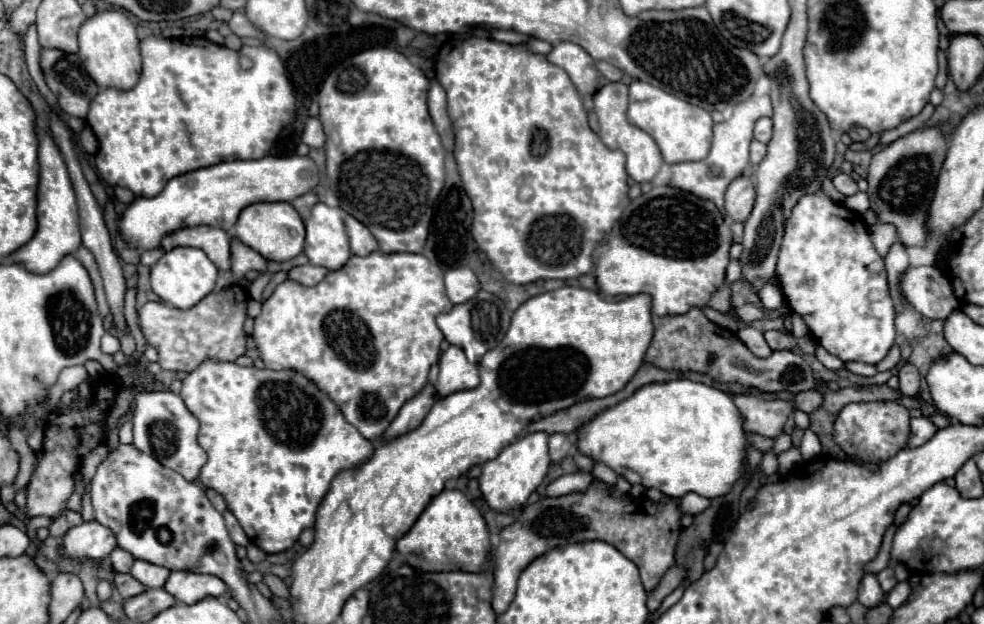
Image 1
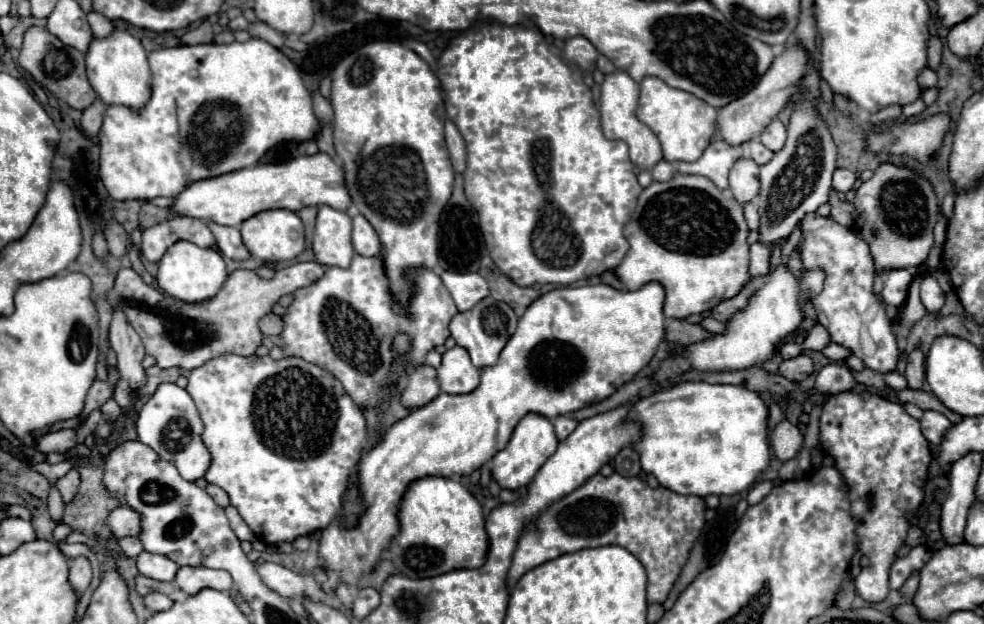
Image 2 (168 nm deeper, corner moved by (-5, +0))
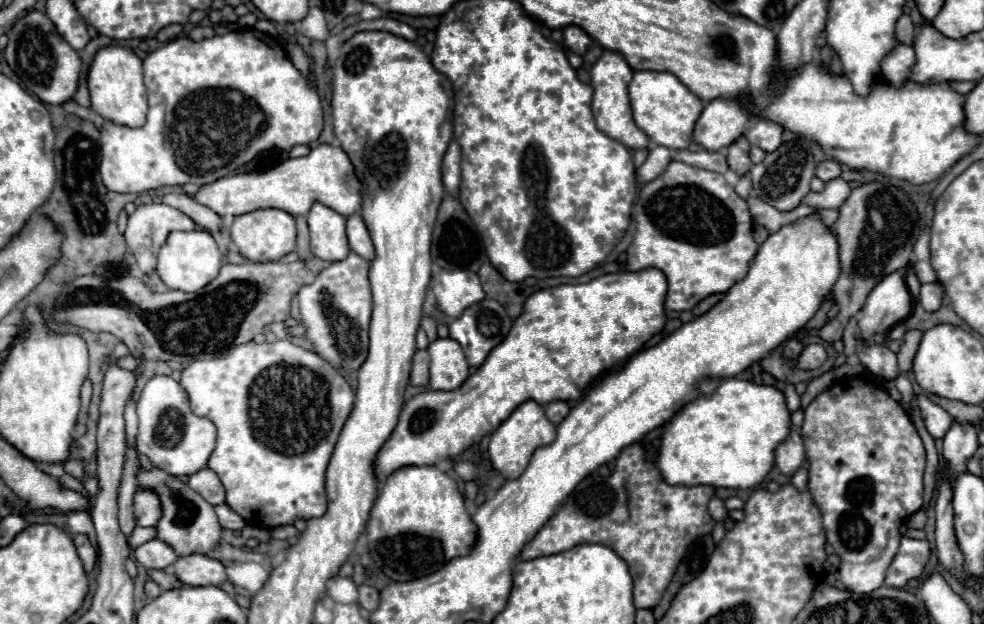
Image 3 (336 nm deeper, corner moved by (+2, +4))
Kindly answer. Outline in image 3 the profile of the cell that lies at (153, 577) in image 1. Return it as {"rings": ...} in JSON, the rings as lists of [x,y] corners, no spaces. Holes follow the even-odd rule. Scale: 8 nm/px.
{"rings":[[[150,540],[134,550],[134,558],[138,564],[142,564],[146,570],[166,570],[170,564],[178,560],[174,550],[164,544],[162,540]]]}

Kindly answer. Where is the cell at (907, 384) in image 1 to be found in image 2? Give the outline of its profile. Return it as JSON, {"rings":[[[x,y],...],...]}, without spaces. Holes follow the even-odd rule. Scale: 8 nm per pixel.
{"rings":[[[915,348],[909,356],[907,356],[907,370],[905,376],[909,380],[909,388],[911,390],[919,390],[923,380],[925,380],[925,354]]]}

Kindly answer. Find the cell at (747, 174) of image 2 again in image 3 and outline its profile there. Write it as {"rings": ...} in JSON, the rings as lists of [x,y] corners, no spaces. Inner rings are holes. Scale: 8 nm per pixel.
{"rings":[[[738,138],[732,146],[728,146],[726,150],[728,156],[728,166],[730,170],[734,170],[738,176],[746,176],[752,168],[752,160],[750,160],[750,144],[746,142],[746,138]]]}

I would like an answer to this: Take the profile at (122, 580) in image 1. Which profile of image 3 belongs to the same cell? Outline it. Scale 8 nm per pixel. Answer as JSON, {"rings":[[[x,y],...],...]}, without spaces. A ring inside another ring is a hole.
{"rings":[[[150,570],[148,578],[152,582],[156,582],[162,590],[172,590],[172,588],[180,588],[182,586],[174,574],[166,574],[164,570]]]}

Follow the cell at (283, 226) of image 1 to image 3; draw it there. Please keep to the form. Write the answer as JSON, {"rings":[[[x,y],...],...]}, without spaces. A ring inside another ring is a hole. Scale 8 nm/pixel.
{"rings":[[[254,210],[236,216],[230,226],[230,236],[238,246],[240,254],[250,262],[270,262],[296,250],[296,222],[294,216],[284,210]]]}

